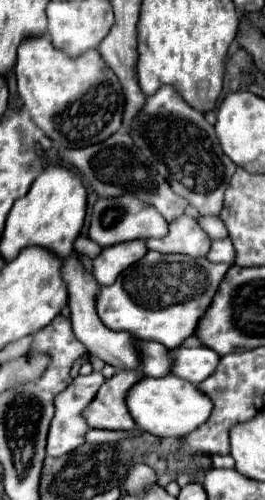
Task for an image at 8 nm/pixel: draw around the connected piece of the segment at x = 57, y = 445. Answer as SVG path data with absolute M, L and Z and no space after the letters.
M102 373L78 375L72 385L56 397L56 415L48 431L48 455L66 455L72 449L80 447L80 443L84 443L84 433L88 431L88 425L82 417L82 411L94 399L102 383Z

